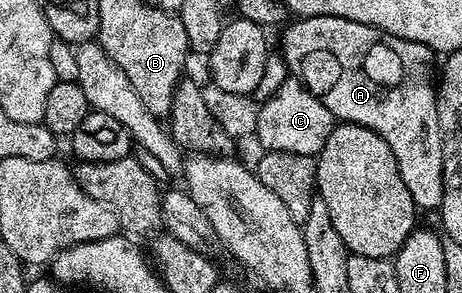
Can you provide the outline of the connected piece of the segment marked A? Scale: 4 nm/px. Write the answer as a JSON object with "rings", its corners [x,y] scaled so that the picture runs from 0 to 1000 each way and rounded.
{"rings":[[[732,55],[643,58],[613,92],[604,181],[613,188],[630,263],[641,266],[706,369],[714,369],[721,406],[764,416],[784,437],[801,437],[844,491],[853,546],[861,546],[861,587],[887,652],[903,720],[950,720],[961,638],[961,549],[957,546],[957,451],[948,437],[948,355],[939,253],[935,266],[935,198],[939,174],[929,157],[907,160],[909,225],[883,225],[892,184],[887,150],[861,123],[844,123],[807,89],[775,82]]]}

